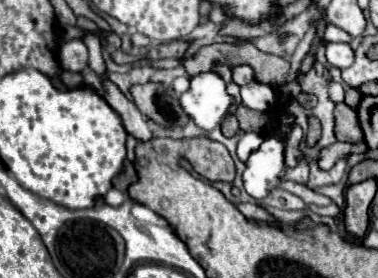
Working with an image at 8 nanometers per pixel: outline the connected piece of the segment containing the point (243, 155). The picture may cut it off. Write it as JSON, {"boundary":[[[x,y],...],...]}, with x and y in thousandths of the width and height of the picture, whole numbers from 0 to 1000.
{"boundary":[[[635,478],[635,486],[640,486],[640,493],[635,493],[635,507],[630,507],[624,550],[630,550],[630,572],[635,572],[635,579],[651,579],[656,558],[688,522],[688,478]]]}

